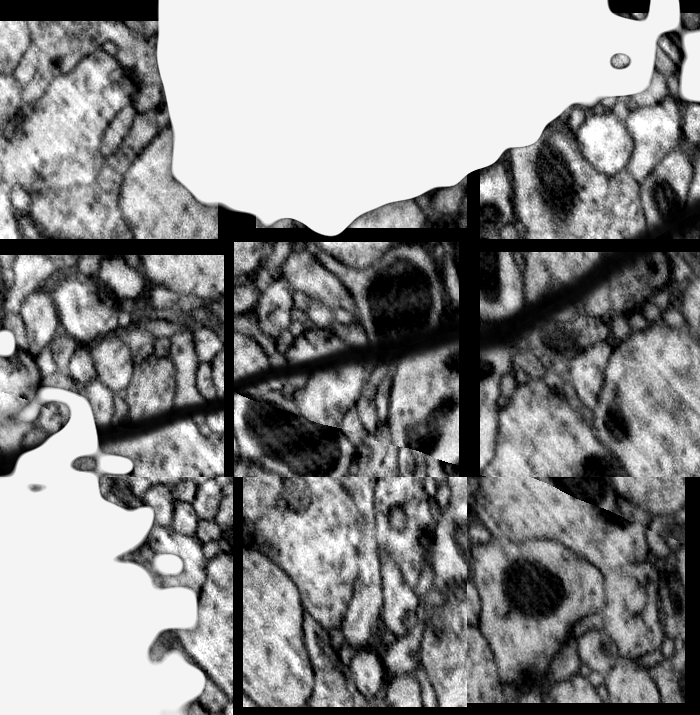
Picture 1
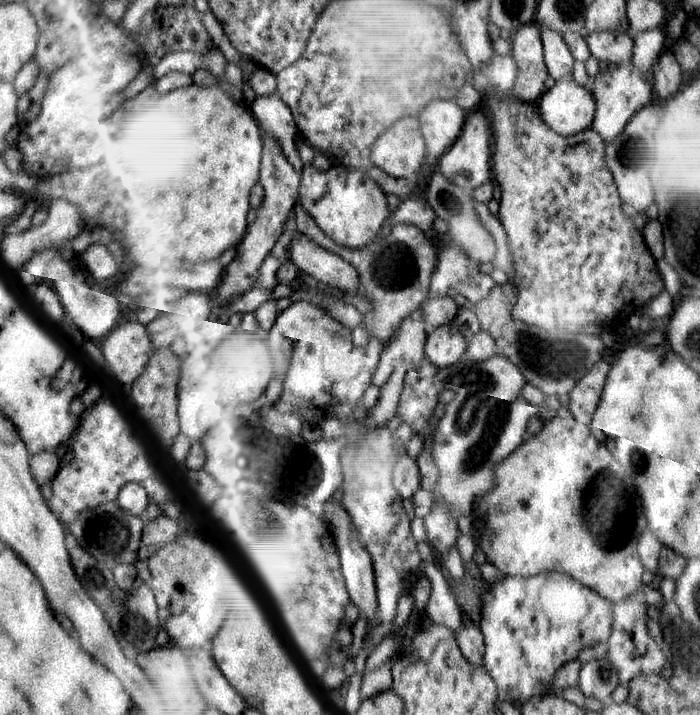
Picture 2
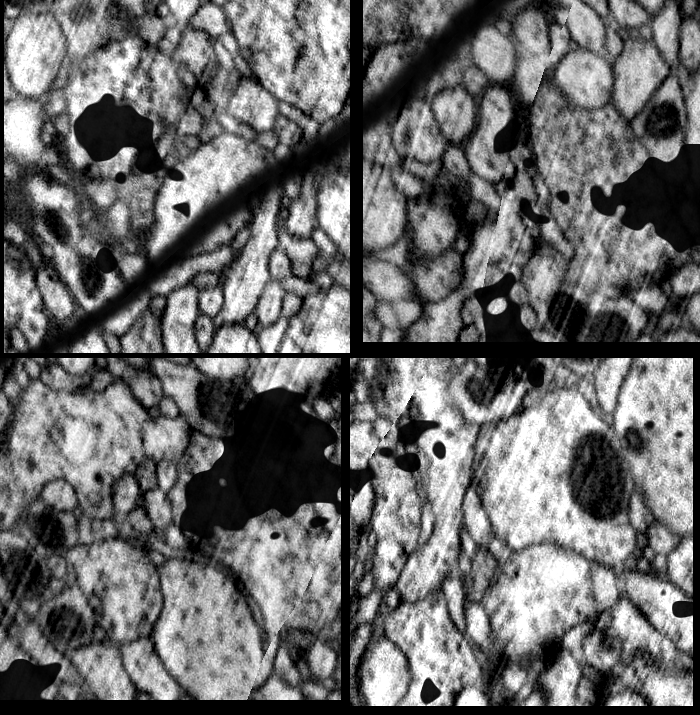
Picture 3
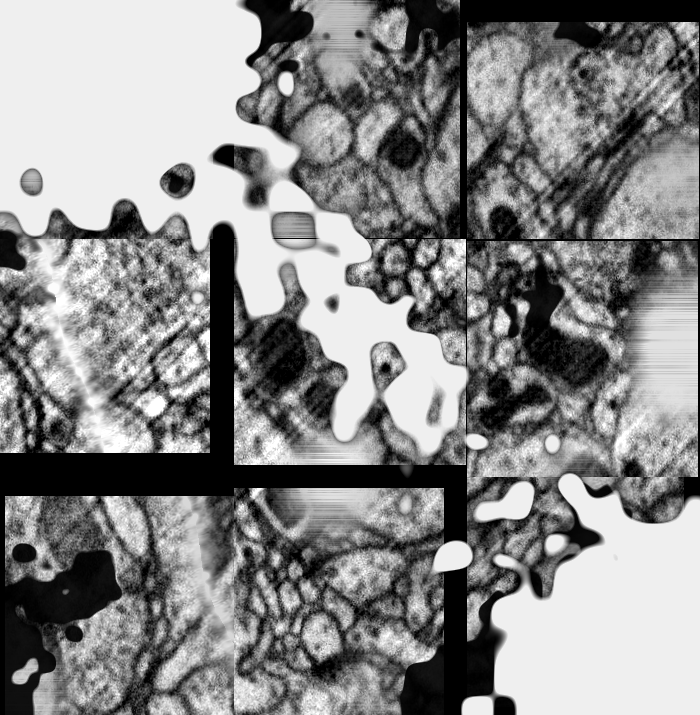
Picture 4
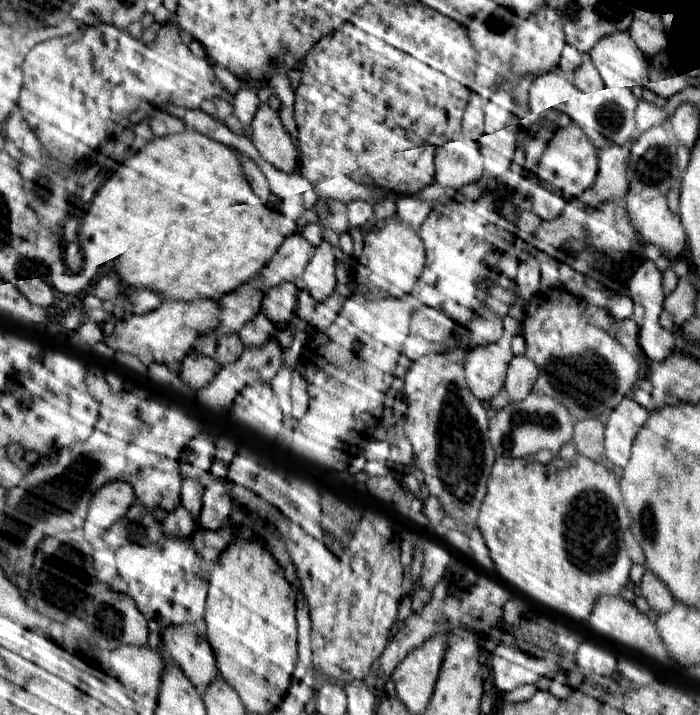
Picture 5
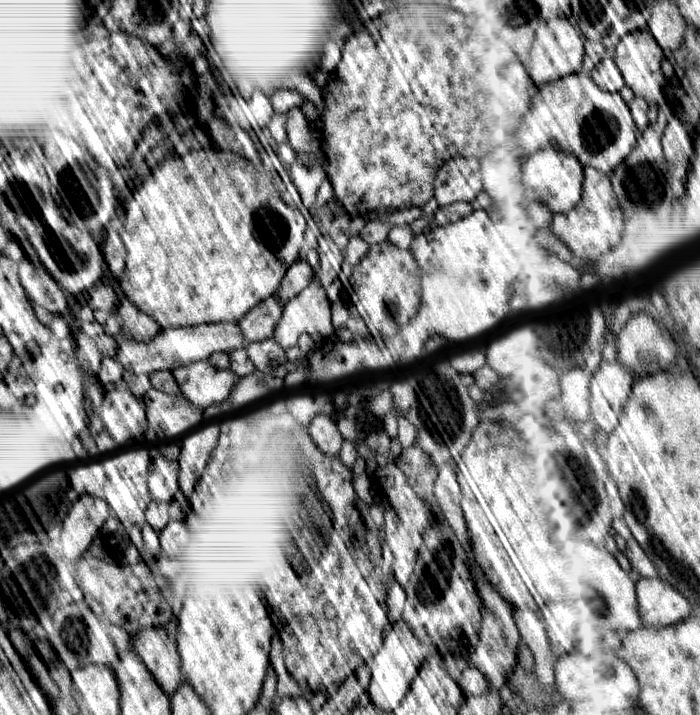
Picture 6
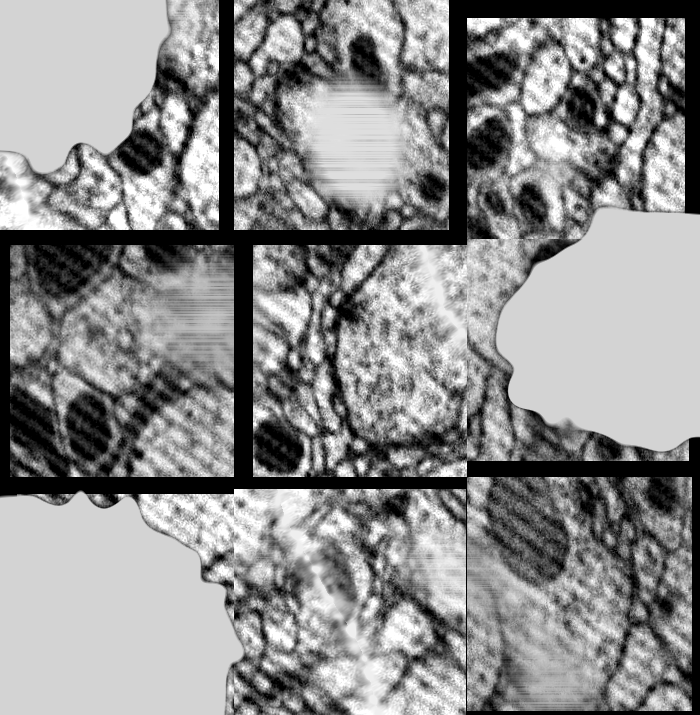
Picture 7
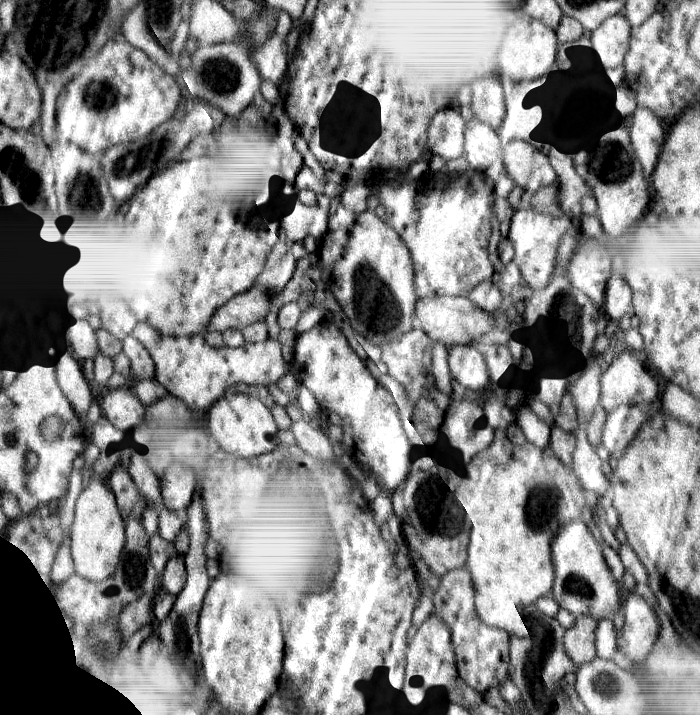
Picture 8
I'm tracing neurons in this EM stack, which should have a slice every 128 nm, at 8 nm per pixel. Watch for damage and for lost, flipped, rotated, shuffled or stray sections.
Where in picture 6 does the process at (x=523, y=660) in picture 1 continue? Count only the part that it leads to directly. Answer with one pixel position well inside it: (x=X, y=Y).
(x=561, y=618)

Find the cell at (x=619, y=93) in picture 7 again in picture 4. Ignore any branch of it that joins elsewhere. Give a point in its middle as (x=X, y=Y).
(x=422, y=295)

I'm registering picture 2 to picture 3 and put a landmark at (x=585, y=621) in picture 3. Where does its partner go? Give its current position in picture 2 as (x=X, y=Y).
(x=584, y=656)

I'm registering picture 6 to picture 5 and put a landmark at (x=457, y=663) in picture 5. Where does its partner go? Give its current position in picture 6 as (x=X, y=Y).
(x=430, y=670)

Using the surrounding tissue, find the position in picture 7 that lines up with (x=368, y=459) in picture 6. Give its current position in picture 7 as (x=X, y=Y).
(x=607, y=481)

